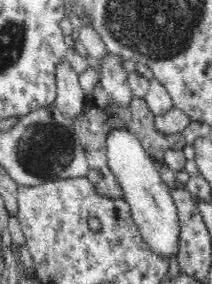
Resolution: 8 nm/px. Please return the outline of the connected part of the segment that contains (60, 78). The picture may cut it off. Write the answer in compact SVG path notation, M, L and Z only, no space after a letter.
M63 59L55 70L56 101L54 105L64 117L74 120L84 110L86 95L79 85L79 75L67 59Z

